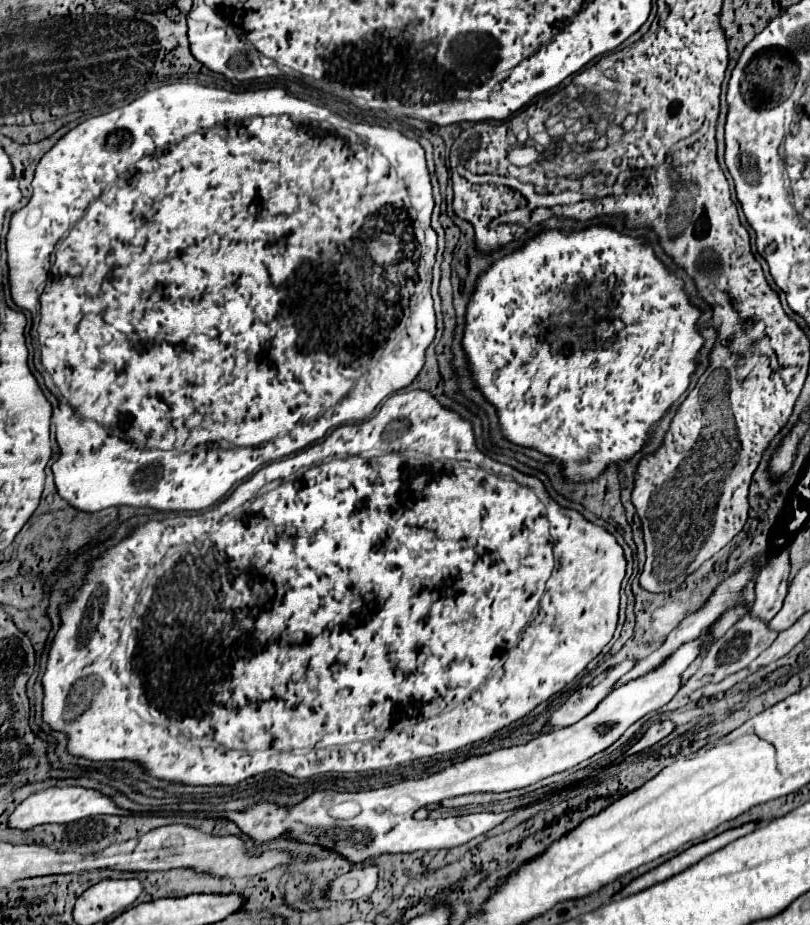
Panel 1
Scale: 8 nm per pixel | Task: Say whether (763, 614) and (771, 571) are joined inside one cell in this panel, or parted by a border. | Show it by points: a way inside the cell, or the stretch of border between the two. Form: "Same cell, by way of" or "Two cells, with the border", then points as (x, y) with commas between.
Same cell, by way of (773, 583)

